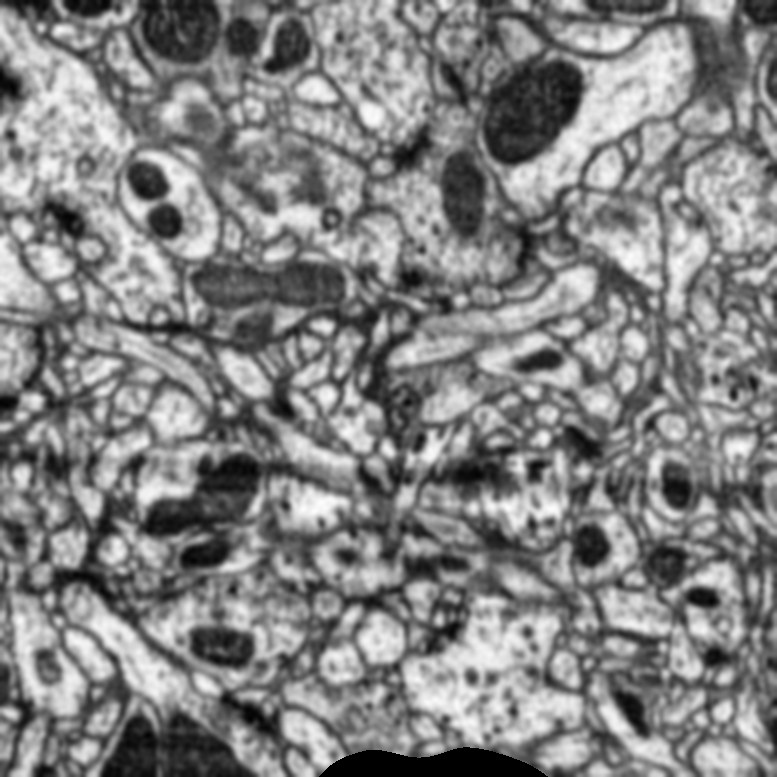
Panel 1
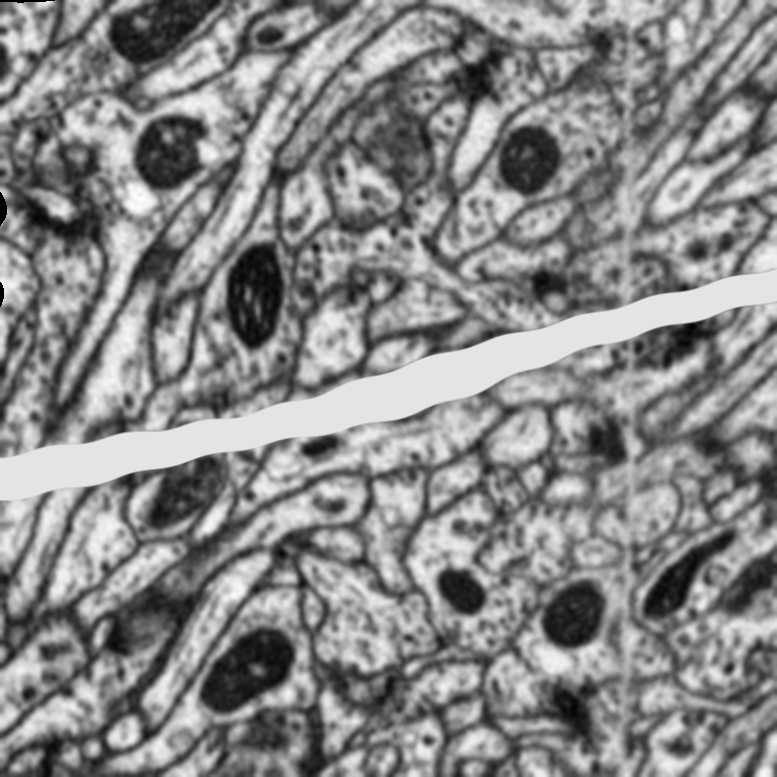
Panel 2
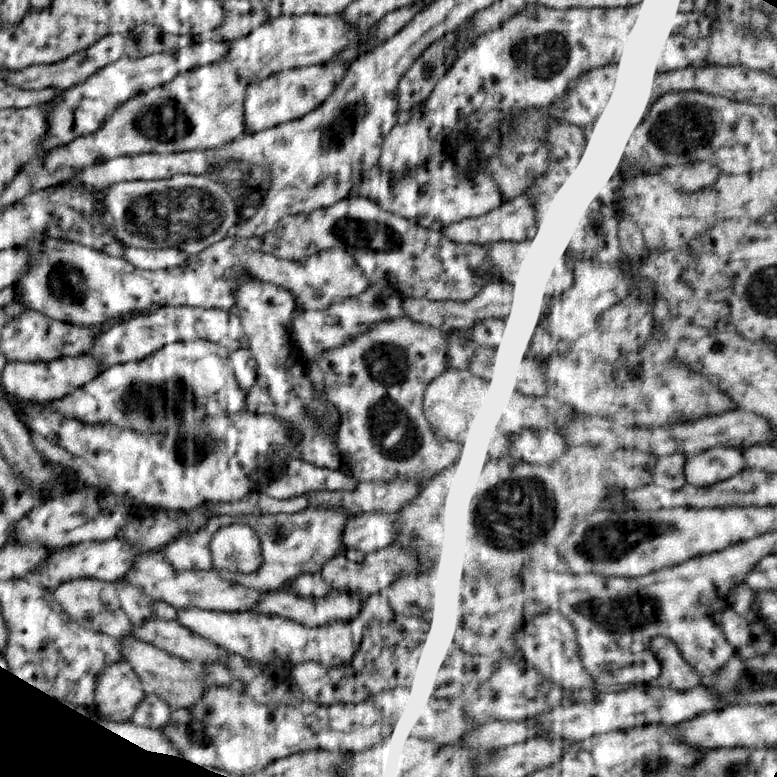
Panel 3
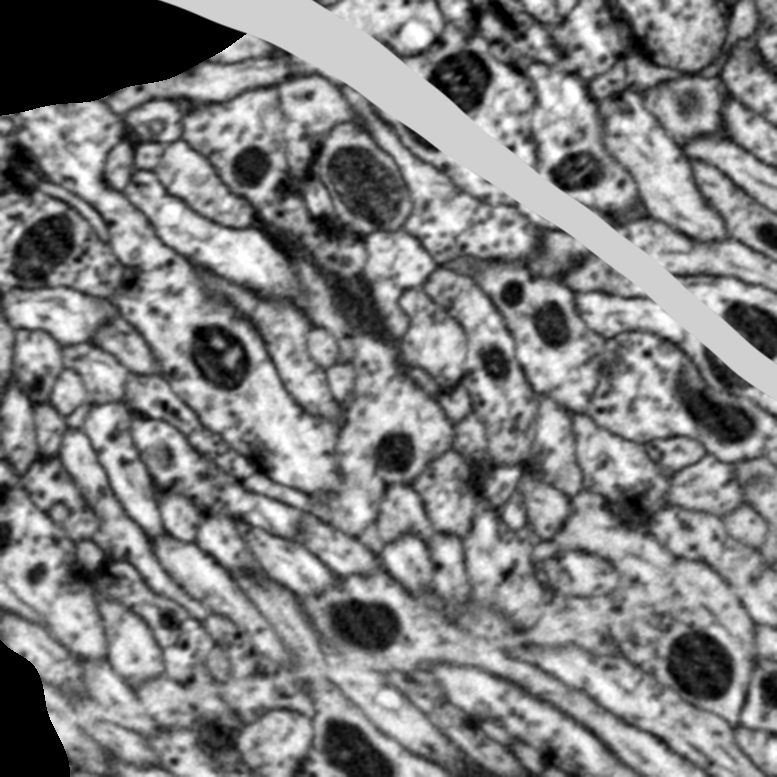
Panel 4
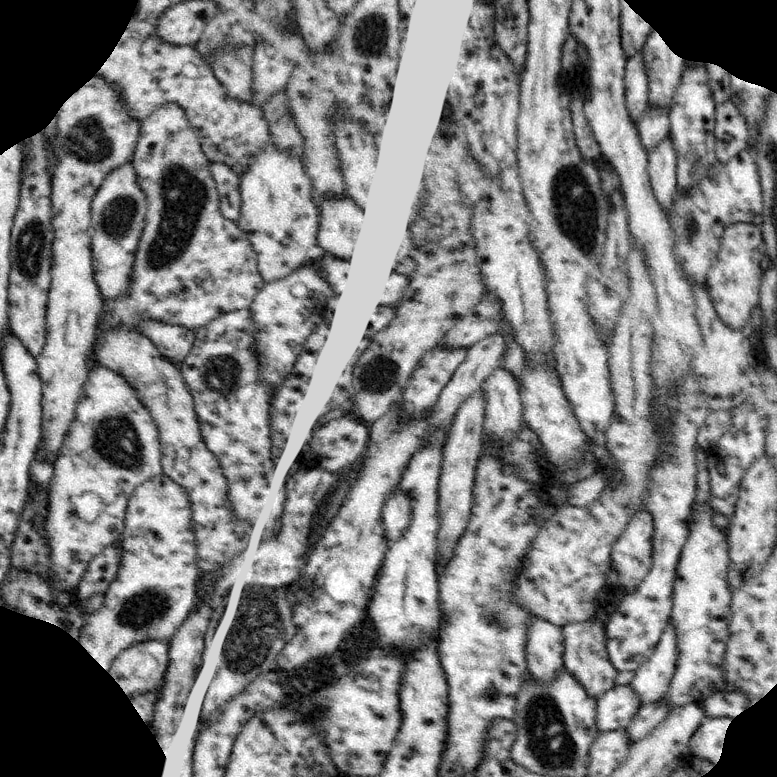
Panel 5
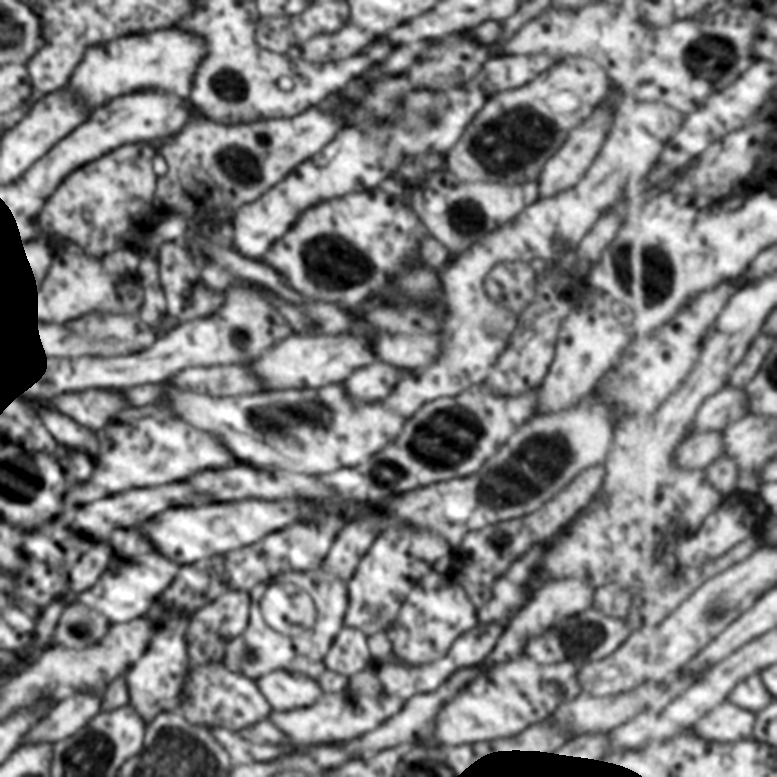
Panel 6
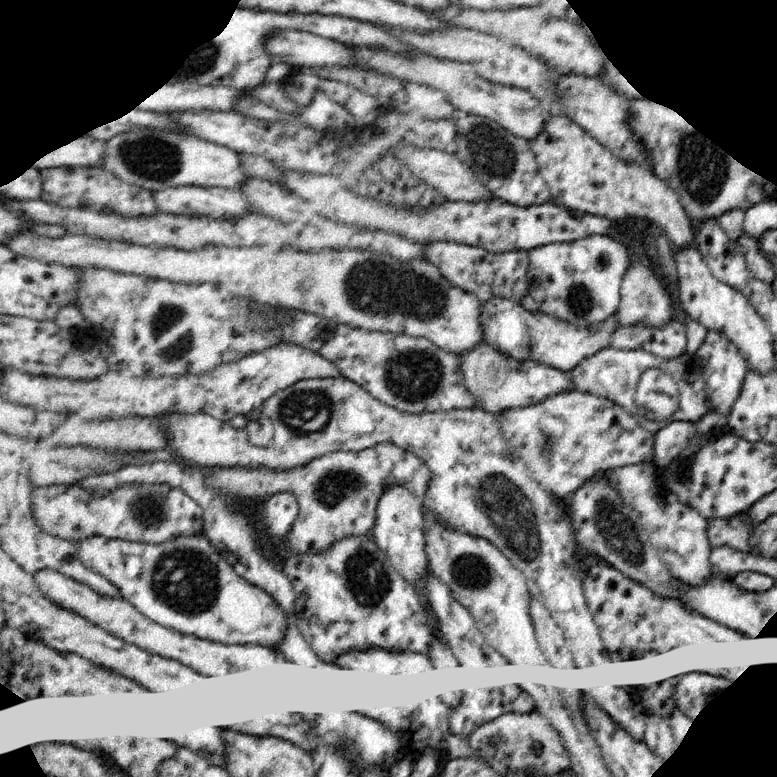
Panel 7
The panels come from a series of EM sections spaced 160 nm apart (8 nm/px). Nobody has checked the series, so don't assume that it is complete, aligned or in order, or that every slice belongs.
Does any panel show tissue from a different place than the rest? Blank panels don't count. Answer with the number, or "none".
1

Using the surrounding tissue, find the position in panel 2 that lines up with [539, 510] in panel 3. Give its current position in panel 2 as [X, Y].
[601, 594]

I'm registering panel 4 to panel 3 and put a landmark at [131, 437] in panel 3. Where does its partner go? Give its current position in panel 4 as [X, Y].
[178, 306]

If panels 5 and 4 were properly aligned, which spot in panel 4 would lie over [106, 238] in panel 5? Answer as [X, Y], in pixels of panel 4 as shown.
[743, 307]

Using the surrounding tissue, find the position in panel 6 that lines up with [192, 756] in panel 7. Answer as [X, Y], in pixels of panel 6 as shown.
[325, 38]

